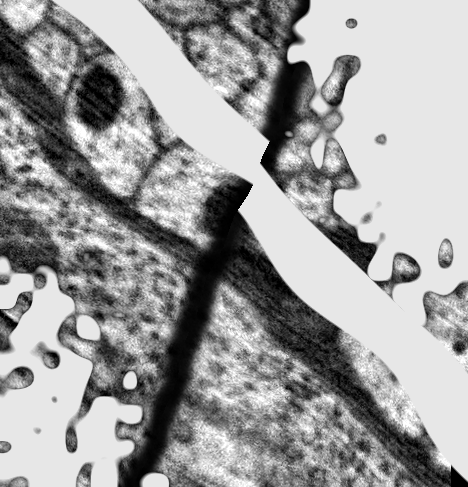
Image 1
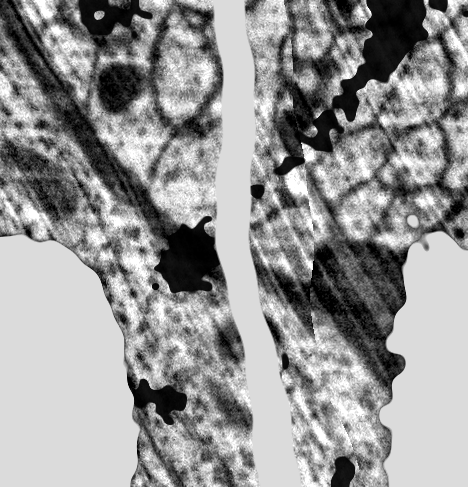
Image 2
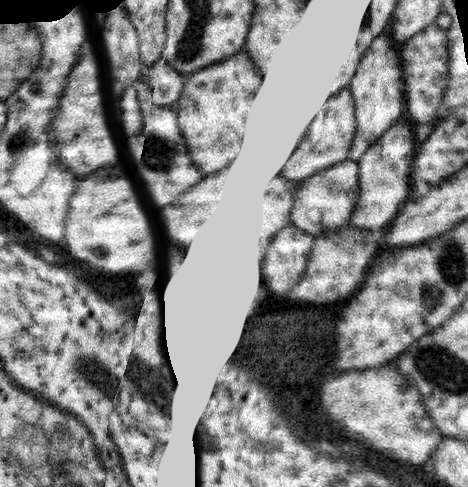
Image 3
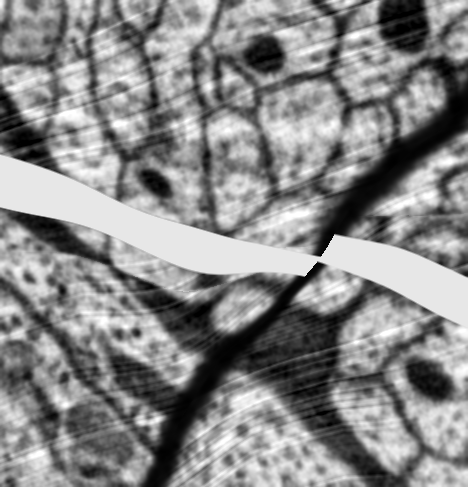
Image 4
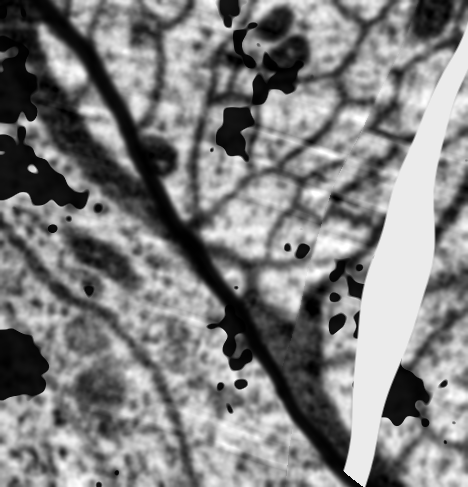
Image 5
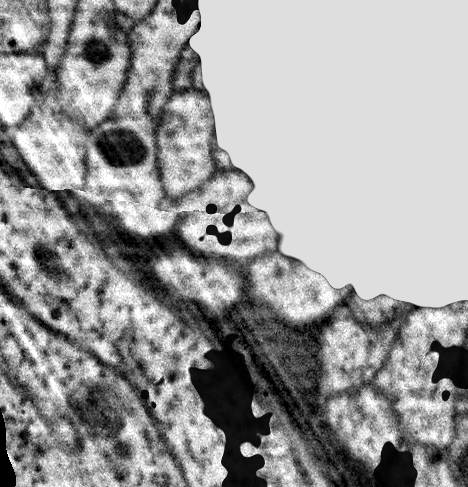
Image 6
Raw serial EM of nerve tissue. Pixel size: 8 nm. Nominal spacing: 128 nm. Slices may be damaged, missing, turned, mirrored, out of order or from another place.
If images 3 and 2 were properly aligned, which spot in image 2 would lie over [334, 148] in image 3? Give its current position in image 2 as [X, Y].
[416, 111]

